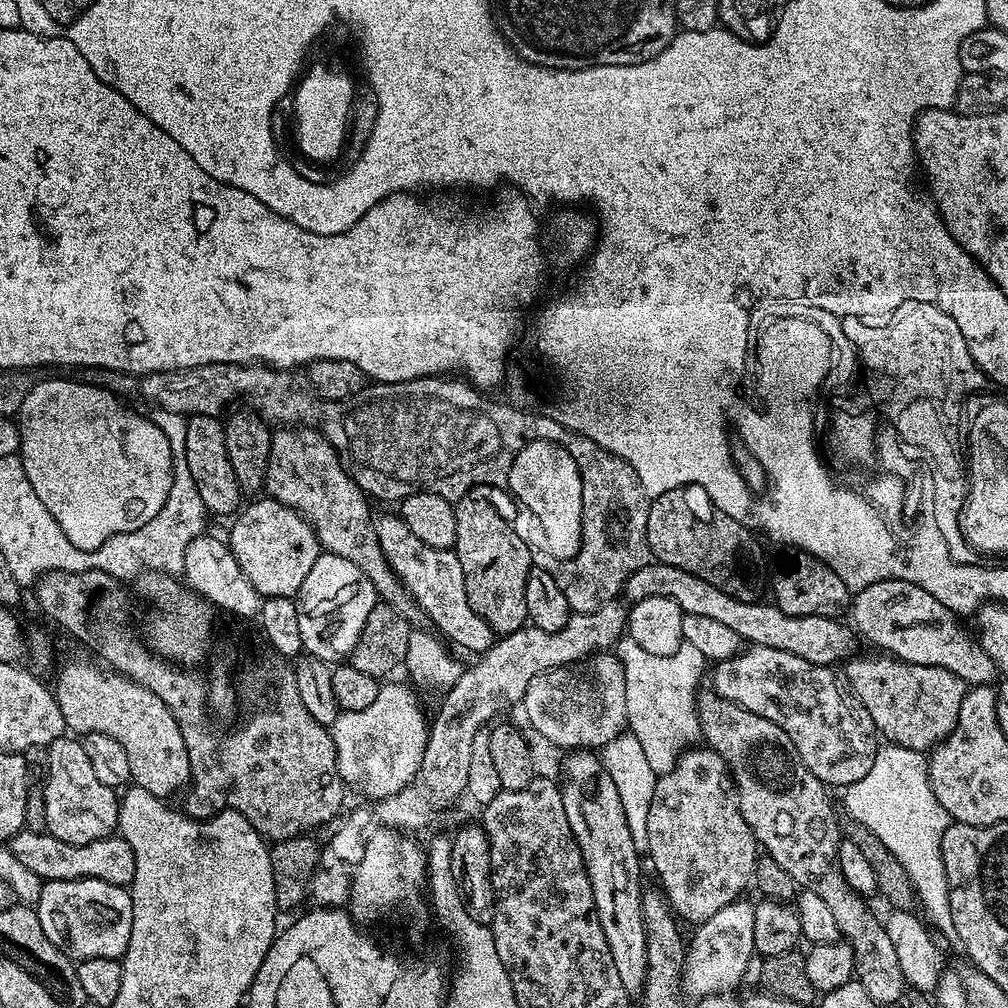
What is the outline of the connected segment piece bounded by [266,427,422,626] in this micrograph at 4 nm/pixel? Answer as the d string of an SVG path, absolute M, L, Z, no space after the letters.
M281 427L272 438L272 457L268 459L266 492L269 497L290 506L316 531L324 552L338 554L346 562L354 562L370 578L377 597L394 606L416 626L422 613L415 600L404 590L400 579L388 565L376 533L369 497L352 477L341 453L317 431L306 427Z

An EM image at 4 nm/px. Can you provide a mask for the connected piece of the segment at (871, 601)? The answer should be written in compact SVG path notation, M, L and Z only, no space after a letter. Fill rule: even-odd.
M905 580L874 582L870 586L859 589L851 597L851 616L855 631L863 639L865 636L870 643L880 647L881 653L891 654L897 660L904 660L908 664L938 666L942 670L950 670L950 674L958 674L958 678L962 678L969 686L992 684L997 679L996 663L990 658L990 654L986 654L986 650L982 650L979 639L971 631L968 633L956 621L959 620L957 613L942 606L942 602L938 602L934 594L922 590L922 586L912 585ZM896 595L900 595L904 600L912 596L916 609L913 612L883 612L884 599L887 596Z

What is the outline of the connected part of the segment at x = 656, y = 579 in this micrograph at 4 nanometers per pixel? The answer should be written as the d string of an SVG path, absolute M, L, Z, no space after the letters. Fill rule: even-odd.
M659 562L642 566L628 576L622 596L632 604L646 598L670 598L686 614L702 614L706 618L723 622L729 630L734 630L734 634L740 636L741 641L749 645L786 650L786 654L798 654L798 658L806 658L806 662L832 666L837 663L835 660L847 661L857 651L857 633L847 623L840 624L844 622L839 619L831 616L791 616L776 607L775 603L760 604L726 594L720 586L710 586L710 582L702 582L702 578L686 570L678 570L678 566Z

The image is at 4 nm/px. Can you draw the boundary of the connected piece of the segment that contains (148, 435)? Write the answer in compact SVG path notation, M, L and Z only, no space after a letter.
M44 380L24 392L18 413L18 455L24 463L26 478L30 478L30 486L34 486L34 494L54 514L54 522L62 526L62 534L78 550L92 552L118 534L146 526L166 506L172 485L172 447L152 419L127 408L117 393L99 384L77 380Z

